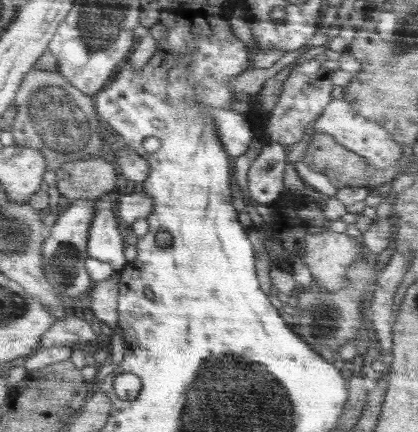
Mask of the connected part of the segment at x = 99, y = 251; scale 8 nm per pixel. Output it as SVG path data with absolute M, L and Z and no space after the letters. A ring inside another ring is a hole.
M107 194L98 201L98 211L92 223L89 255L112 263L114 270L120 273L130 261L126 257L126 239L120 231L120 221L112 211L114 200L112 194Z

